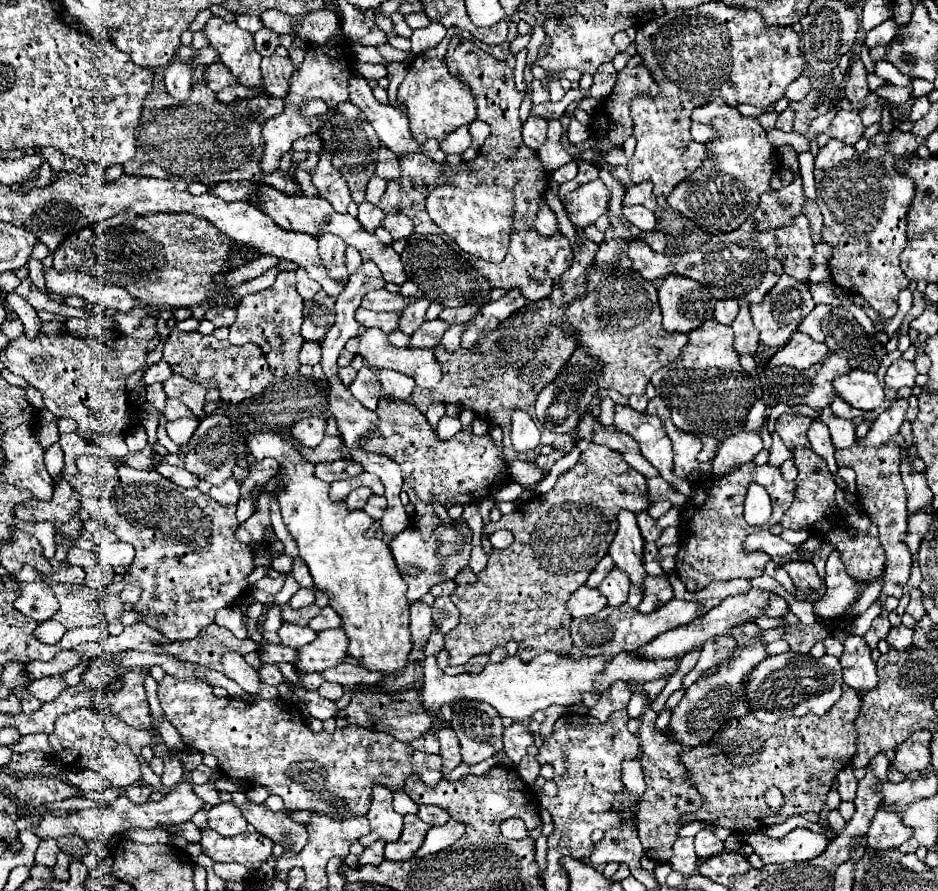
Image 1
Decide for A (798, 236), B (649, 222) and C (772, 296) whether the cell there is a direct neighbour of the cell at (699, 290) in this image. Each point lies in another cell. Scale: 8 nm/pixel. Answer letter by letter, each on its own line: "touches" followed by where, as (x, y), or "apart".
A: touches (695, 280)
B: apart
C: apart

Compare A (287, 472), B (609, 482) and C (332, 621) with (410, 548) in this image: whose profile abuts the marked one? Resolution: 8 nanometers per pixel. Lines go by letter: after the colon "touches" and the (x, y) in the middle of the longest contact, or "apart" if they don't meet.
A: touches (399, 572)
B: touches (459, 572)
C: apart

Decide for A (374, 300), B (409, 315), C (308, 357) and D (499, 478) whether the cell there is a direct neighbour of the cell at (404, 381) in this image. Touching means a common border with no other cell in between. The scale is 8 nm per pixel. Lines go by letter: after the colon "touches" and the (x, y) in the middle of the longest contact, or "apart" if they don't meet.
A: apart
B: apart
C: apart
D: touches (396, 400)

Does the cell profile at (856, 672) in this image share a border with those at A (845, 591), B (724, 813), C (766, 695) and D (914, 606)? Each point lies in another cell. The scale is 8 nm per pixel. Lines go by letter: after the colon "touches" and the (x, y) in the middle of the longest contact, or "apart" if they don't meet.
A: apart
B: touches (853, 686)
C: touches (841, 670)
D: apart

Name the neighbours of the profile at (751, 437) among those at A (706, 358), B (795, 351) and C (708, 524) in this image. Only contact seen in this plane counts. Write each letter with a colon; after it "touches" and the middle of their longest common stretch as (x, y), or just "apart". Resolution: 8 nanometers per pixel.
A: touches (723, 441)
B: apart
C: touches (732, 466)

